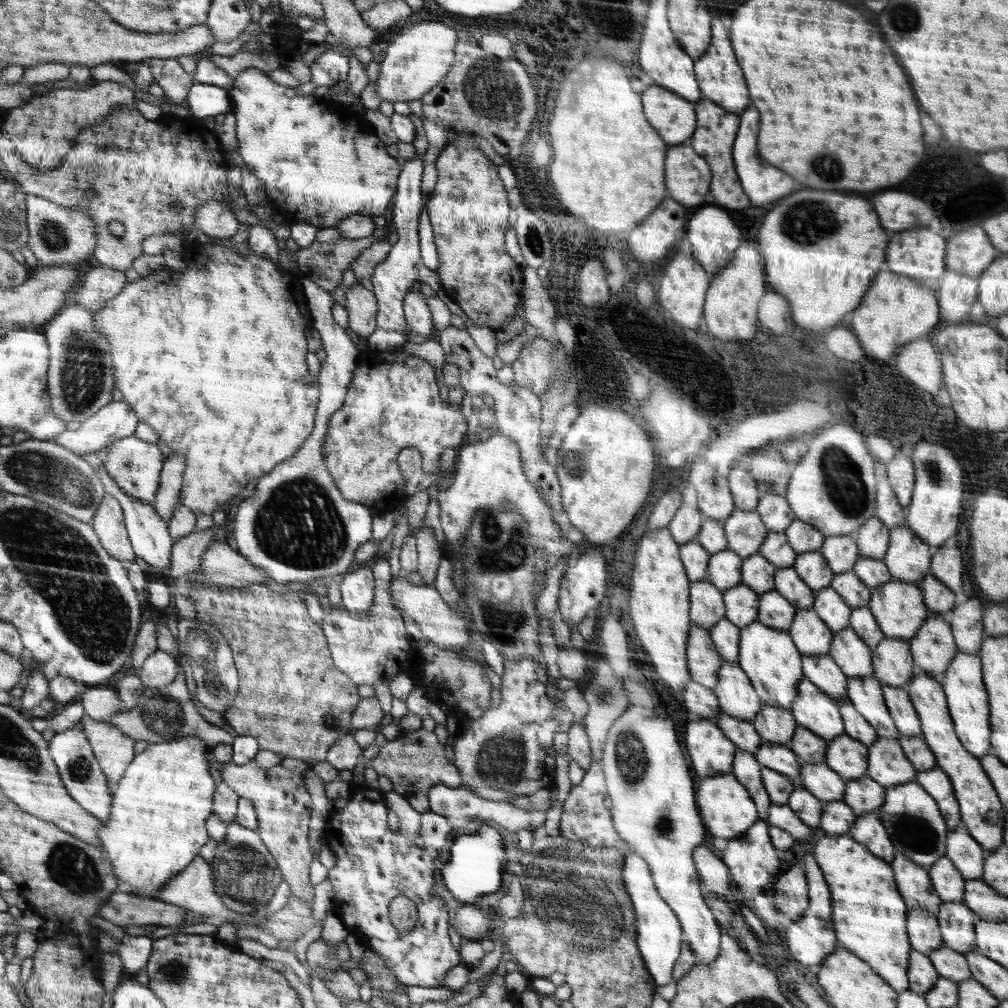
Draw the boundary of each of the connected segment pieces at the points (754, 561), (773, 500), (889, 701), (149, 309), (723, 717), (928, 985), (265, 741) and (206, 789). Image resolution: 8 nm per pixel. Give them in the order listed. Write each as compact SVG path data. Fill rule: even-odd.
M759 552L743 559L741 568L742 583L754 592L762 595L769 590L775 590L774 579L777 566L768 562Z
M764 494L759 497L755 512L760 515L768 531L784 532L795 519L790 504L779 494Z
M881 684L881 687L888 714L890 714L900 736L916 736L924 739L920 719L918 719L918 714L912 706L906 687L893 687L884 684Z
M202 239L202 246L194 247L194 253L199 255L197 265L204 266L198 270L200 278L194 278L194 268L186 269L184 272L174 272L165 266L161 270L150 272L147 276L141 276L132 283L127 283L112 301L106 303L104 309L94 312L95 327L99 333L107 336L111 346L114 366L112 377L116 380L124 400L132 407L136 416L151 426L159 438L166 442L171 450L170 454L182 454L186 459L180 502L196 515L213 514L212 512L222 507L226 501L245 494L244 488L250 480L262 478L262 475L268 474L279 462L294 456L312 432L316 402L319 399L317 375L309 373L305 359L308 347L306 347L304 330L306 327L312 327L313 320L302 287L295 276L282 268L279 263L272 263L268 256L254 255L248 248L248 256L240 257L238 251L234 251L232 247L228 244L207 244L206 240Z
M720 712L716 725L737 748L741 748L750 754L755 755L764 743L763 738L756 733L753 724L748 721L742 721Z
M912 949L909 956L907 977L909 980L908 989L920 996L925 996L935 985L939 974L929 956Z
M203 582L203 587L198 589L192 596L196 618L198 621L215 626L229 642L233 652L233 660L238 674L238 693L233 700L232 706L224 714L224 718L238 733L238 735L248 735L257 738L260 750L271 750L284 758L298 758L314 766L317 762L326 761L326 755L331 746L336 744L341 736L353 734L354 730L350 726L350 718L356 709L361 698L358 696L357 685L335 668L330 657L327 638L323 633L322 627L308 614L306 603L300 593L277 593L268 589L265 585L256 584L251 589L247 587L225 587L219 586L215 582Z
M186 735L170 742L148 744L128 765L113 793L111 816L103 821L103 828L99 829L97 835L101 840L104 856L113 866L113 873L134 888L135 893L130 894L159 899L159 888L184 870L198 856L200 847L208 842L205 822L213 814L212 800L218 782L208 760L210 751L211 748L199 736Z

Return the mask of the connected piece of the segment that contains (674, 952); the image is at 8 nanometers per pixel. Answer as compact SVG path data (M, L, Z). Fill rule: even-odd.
M632 850L625 854L624 857L625 861L621 870L621 877L635 910L638 950L655 983L659 986L664 986L673 981L672 971L678 956L680 956L680 938L682 938L683 930L676 913L671 909L671 906L668 906L662 900L662 897L656 890L652 880L652 873L646 862L632 852Z

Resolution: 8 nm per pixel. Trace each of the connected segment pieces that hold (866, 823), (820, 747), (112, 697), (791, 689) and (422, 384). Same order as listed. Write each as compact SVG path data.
M874 813L858 816L848 835L884 862L891 863L894 860L896 852L893 844L880 819Z
M797 726L788 746L802 763L825 762L828 742L802 726Z
M87 686L79 700L84 706L85 716L97 722L110 721L112 715L122 713L119 694L110 687Z
M758 619L746 628L740 628L740 630L737 664L750 680L756 695L758 695L763 704L779 706L780 708L786 708L786 711L790 711L792 703L796 699L796 687L804 677L802 674L802 655L795 648L789 631L766 626Z
M403 347L390 353L369 351L359 359L356 370L353 372L352 380L348 385L344 404L330 417L329 429L327 436L325 436L325 444L322 444L324 464L327 466L328 472L332 475L338 490L345 499L363 504L363 506L366 506L374 515L384 513L393 514L395 510L398 511L398 509L403 507L405 500L408 497L408 494L405 492L405 480L401 475L401 470L397 463L397 454L400 450L402 450L402 448L416 448L423 458L422 470L426 473L437 473L439 471L439 464L441 463L442 451L447 448L455 449L460 445L460 442L464 440L464 436L466 436L466 432L468 432L466 419L464 418L464 415L462 415L460 408L450 407L448 403L442 401L438 391L440 390L438 381L439 379L434 365L422 358L418 358L418 356L406 354Z

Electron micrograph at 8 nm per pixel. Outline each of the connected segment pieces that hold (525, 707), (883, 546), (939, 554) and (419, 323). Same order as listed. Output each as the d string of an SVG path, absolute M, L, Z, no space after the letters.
M524 656L520 662L505 661L501 679L500 703L490 702L481 718L470 720L467 726L462 725L452 748L454 756L451 763L460 771L461 784L468 786L476 796L490 802L512 802L518 796L550 789L554 785L557 754L552 748L552 740L555 734L566 733L575 721L569 708L557 705L556 701L547 696L547 673L535 658Z
M871 516L856 532L859 556L885 557L889 547L889 528L876 516Z
M948 546L934 549L929 572L950 590L958 590L962 586L962 552Z
M410 288L403 300L403 311L408 332L415 332L424 338L434 334L432 315L427 298L421 291Z

